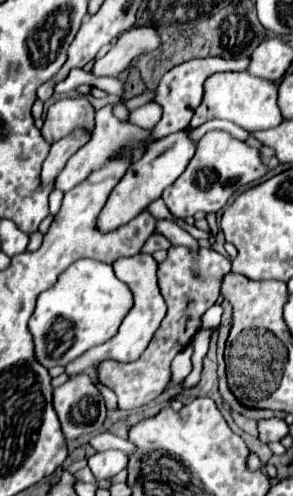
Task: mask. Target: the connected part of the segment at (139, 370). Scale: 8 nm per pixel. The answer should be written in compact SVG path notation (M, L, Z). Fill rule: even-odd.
M170 247L168 259L158 265L158 285L168 303L166 319L162 321L158 333L134 363L118 363L106 359L98 365L100 383L110 387L118 397L118 409L138 409L156 397L160 397L172 379L172 359L192 341L198 331L200 317L208 307L212 307L220 295L220 281L230 271L232 259L220 255L214 249L200 249L196 255L186 247Z

